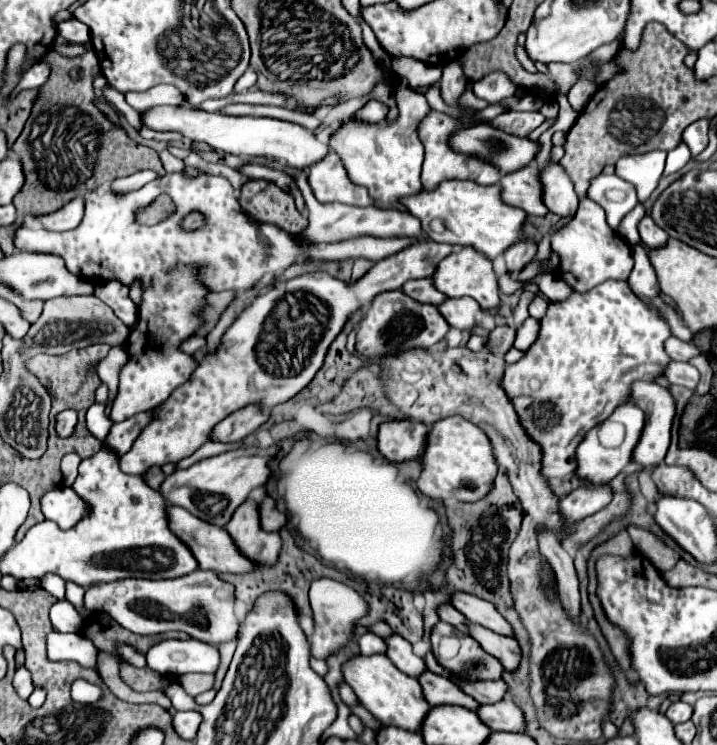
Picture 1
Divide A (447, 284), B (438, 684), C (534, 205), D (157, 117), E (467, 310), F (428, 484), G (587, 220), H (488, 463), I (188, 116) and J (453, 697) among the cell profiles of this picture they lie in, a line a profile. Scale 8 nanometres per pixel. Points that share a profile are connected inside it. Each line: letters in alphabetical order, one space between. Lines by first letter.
A
B J
C
D I
E
F H
G

